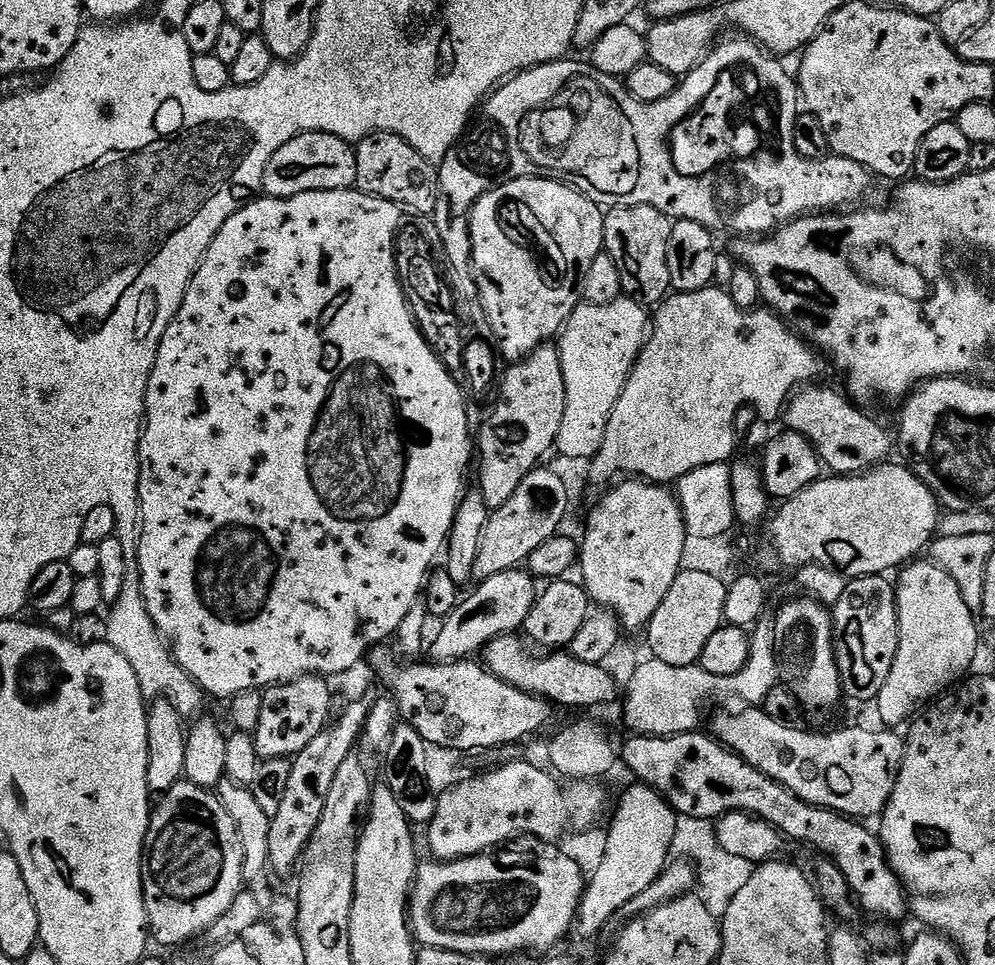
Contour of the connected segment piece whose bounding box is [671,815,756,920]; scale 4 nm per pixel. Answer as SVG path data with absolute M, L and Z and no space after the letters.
M679 815L676 819L671 853L693 862L699 898L710 914L714 914L719 920L723 919L730 902L734 900L738 890L746 886L756 869L748 859L735 857L723 850L716 838L715 823L711 820Z

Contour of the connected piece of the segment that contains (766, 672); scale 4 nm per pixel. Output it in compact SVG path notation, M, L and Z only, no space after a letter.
M757 623L750 632L750 658L733 676L715 676L698 666L666 666L666 662L647 658L632 672L628 693L624 696L624 720L633 733L641 736L677 736L701 727L700 711L715 692L729 692L744 706L763 705L766 694L778 687L780 665L776 659L776 640L771 627Z

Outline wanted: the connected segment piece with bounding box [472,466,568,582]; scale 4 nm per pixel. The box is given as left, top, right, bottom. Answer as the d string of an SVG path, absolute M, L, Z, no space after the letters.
M545 466L533 468L526 478L522 478L522 486L510 498L510 502L502 502L502 506L491 509L488 514L488 521L485 529L482 530L480 545L478 546L477 558L474 562L472 580L479 582L494 578L494 574L502 574L511 568L519 568L546 542L550 537L557 535L561 531L560 523L564 520L564 515L568 512L568 488L564 485L564 480L556 472L551 472Z

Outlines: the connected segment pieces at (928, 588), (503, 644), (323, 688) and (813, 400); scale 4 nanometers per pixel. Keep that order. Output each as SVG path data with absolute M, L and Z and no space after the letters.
M922 561L905 565L896 580L898 653L890 675L874 701L879 718L888 728L906 724L918 709L957 685L968 674L978 652L975 613L962 598L958 584L933 561Z
M516 634L499 636L482 649L483 663L489 672L502 678L502 682L510 682L510 686L518 690L542 696L553 705L561 704L564 708L600 708L615 698L616 680L607 672L604 664L582 662L564 650L531 656L528 653L529 645L520 638Z
M303 676L290 683L273 685L263 691L262 698L261 717L254 733L254 742L263 761L296 756L327 727L332 716L330 708L334 696L325 677Z
M804 386L792 393L782 413L785 429L797 432L812 441L821 465L829 473L850 476L877 467L889 459L892 440L888 432L872 416L863 412L843 391Z

